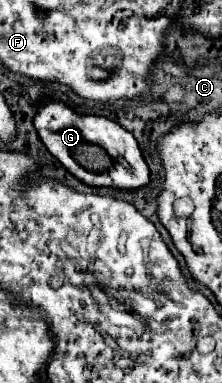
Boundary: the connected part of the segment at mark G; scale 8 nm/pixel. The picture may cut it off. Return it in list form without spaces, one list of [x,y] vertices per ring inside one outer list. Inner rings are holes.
[[[46,100],[40,104],[38,114],[34,118],[34,126],[52,156],[56,156],[62,166],[94,188],[120,188],[120,190],[138,190],[150,184],[150,168],[140,152],[136,138],[124,130],[118,122],[112,122],[102,116],[78,116],[68,106],[56,100]],[[94,156],[94,160],[104,164],[108,160],[108,168],[104,172],[92,172],[84,164],[84,158]]]

